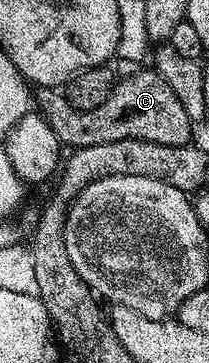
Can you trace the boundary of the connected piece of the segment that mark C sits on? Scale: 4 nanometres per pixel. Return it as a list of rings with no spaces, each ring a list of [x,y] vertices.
[[[147,68],[130,74],[126,79],[115,81],[112,92],[100,108],[77,110],[58,88],[42,88],[36,94],[36,106],[47,124],[56,132],[59,143],[63,147],[95,146],[96,144],[112,144],[116,140],[135,138],[148,140],[165,146],[184,146],[191,141],[192,123],[188,112],[180,100],[176,100],[176,92],[168,88],[168,84],[159,76],[157,70]]]

